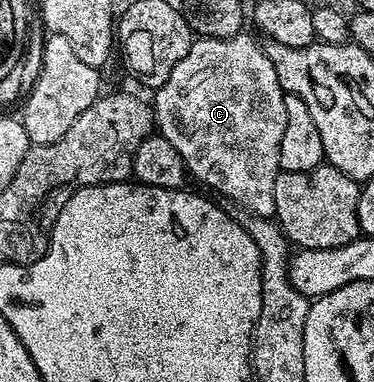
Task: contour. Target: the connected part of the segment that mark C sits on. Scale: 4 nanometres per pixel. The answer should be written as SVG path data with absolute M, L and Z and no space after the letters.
M248 32L230 38L198 37L191 52L171 68L171 76L156 87L154 94L157 95L151 98L151 105L156 129L182 156L186 171L203 185L210 186L214 195L222 194L242 206L246 215L273 218L275 180L282 173L279 144L287 129L287 104L286 93L281 89L279 76L275 76L275 68L271 68L271 60L267 60L264 45L253 42Z

